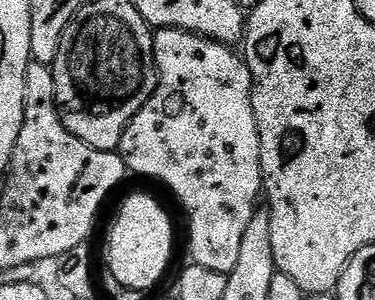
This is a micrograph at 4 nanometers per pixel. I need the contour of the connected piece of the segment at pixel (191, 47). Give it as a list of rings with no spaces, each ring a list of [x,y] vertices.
[[[174,27],[160,28],[153,36],[153,60],[157,66],[157,88],[153,96],[135,113],[135,117],[125,126],[125,132],[121,138],[119,152],[128,170],[134,175],[146,175],[149,179],[158,179],[166,183],[171,190],[177,194],[179,202],[185,206],[189,214],[189,251],[192,262],[203,265],[203,269],[215,269],[215,273],[228,275],[231,269],[239,261],[239,248],[243,246],[243,237],[247,234],[247,225],[251,225],[251,217],[259,210],[257,198],[260,200],[263,195],[263,184],[261,181],[261,142],[259,141],[259,129],[255,121],[255,109],[253,108],[253,74],[245,64],[244,58],[237,55],[232,46],[216,43],[213,39],[204,39],[190,31],[180,31]]]

